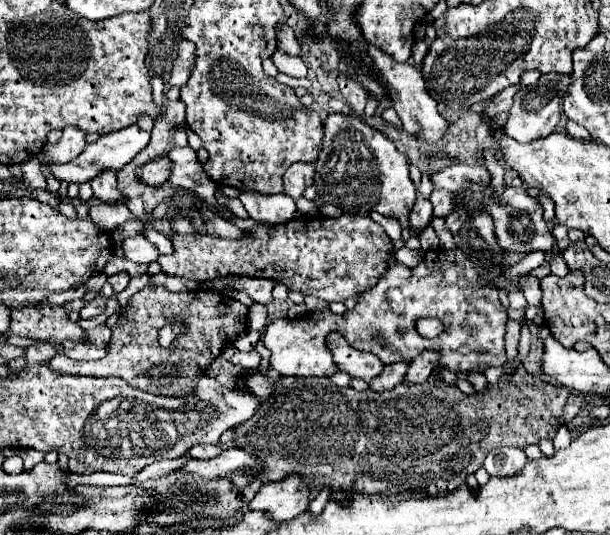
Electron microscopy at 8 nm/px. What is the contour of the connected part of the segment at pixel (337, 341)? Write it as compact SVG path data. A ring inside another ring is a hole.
M331 332L325 344L333 354L335 366L341 372L347 372L351 378L361 378L363 382L371 382L371 378L375 378L385 368L381 360L377 360L377 356L351 348L349 342L337 332Z

